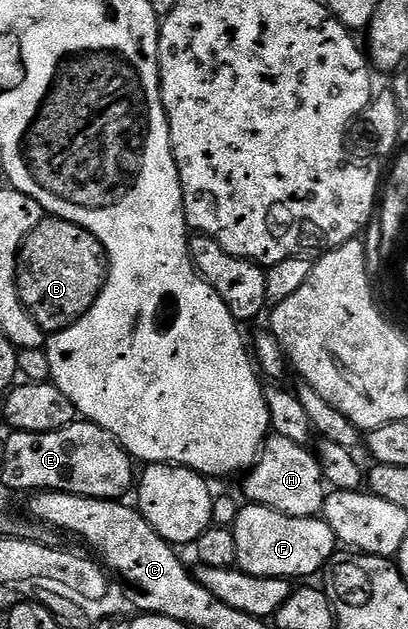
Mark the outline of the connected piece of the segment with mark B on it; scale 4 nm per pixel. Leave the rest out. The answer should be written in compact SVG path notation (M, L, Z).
M45 217L27 236L17 261L16 286L24 309L47 334L74 324L93 306L108 279L108 253L92 232L72 221Z

